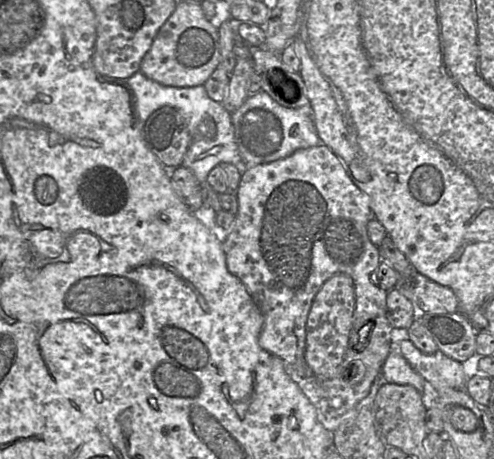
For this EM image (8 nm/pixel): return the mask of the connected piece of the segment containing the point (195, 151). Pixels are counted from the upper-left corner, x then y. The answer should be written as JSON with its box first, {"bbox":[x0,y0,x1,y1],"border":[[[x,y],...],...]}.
{"bbox":[127,71,246,183],"border":[[[140,71],[127,79],[136,101],[136,108],[143,123],[157,109],[171,106],[177,109],[186,120],[191,142],[181,166],[190,169],[197,180],[202,183],[207,180],[209,172],[220,163],[235,165],[241,175],[245,172],[246,165],[241,157],[235,139],[231,114],[222,103],[212,100],[203,85],[192,87],[164,86],[149,78]]]}

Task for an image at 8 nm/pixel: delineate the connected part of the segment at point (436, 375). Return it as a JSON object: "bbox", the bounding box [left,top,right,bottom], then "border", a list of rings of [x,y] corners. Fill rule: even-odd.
{"bbox":[399,340,470,392],"border":[[[402,340],[399,345],[403,357],[410,366],[428,381],[436,392],[446,388],[466,388],[470,378],[466,376],[461,362],[446,356],[440,350],[426,354],[410,340]]]}

